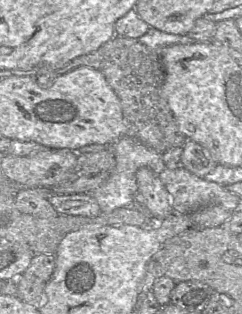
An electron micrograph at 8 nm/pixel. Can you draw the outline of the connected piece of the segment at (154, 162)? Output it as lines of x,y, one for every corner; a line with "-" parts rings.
121,137
112,144
112,150
116,165
111,174
103,184
91,192
85,193
90,194
97,201
102,213
109,213
117,208
132,204
137,192
136,172
139,168
149,167
156,173
160,173
165,168
160,153
132,137

